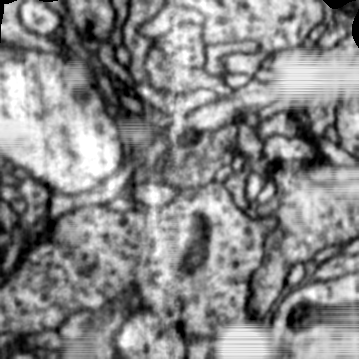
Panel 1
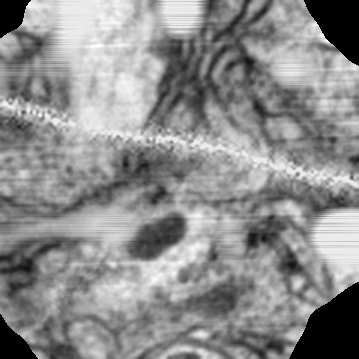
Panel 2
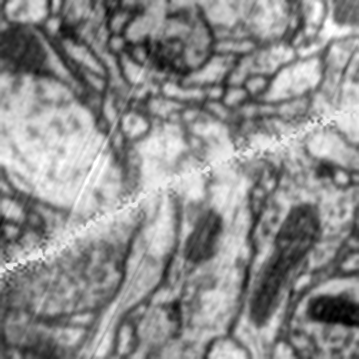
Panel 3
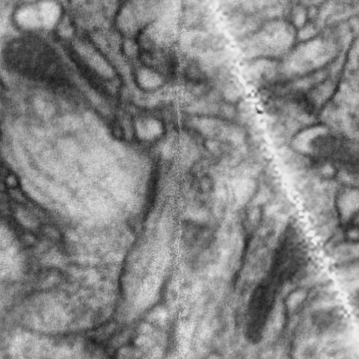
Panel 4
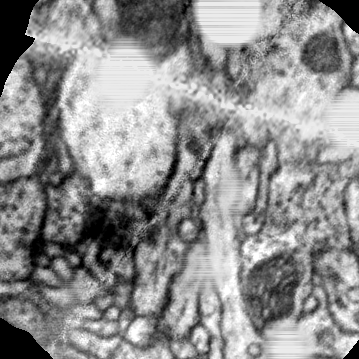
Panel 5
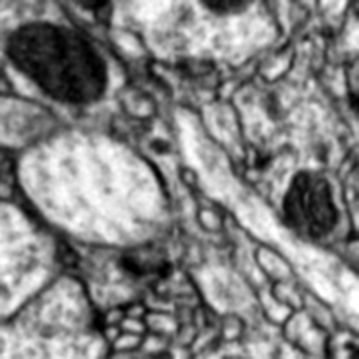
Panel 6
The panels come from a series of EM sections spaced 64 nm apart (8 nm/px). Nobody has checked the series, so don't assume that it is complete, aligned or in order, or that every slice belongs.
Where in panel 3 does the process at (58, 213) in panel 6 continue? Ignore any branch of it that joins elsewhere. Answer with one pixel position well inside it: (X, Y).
(49, 142)

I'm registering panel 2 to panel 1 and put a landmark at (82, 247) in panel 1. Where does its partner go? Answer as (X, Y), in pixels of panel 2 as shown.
(73, 160)

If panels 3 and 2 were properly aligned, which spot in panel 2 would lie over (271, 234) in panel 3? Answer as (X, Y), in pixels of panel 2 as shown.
(207, 280)

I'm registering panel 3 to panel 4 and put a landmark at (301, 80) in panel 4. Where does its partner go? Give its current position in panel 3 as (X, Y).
(297, 99)

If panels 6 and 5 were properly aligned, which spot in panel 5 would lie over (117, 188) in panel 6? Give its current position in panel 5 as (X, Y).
(134, 151)

